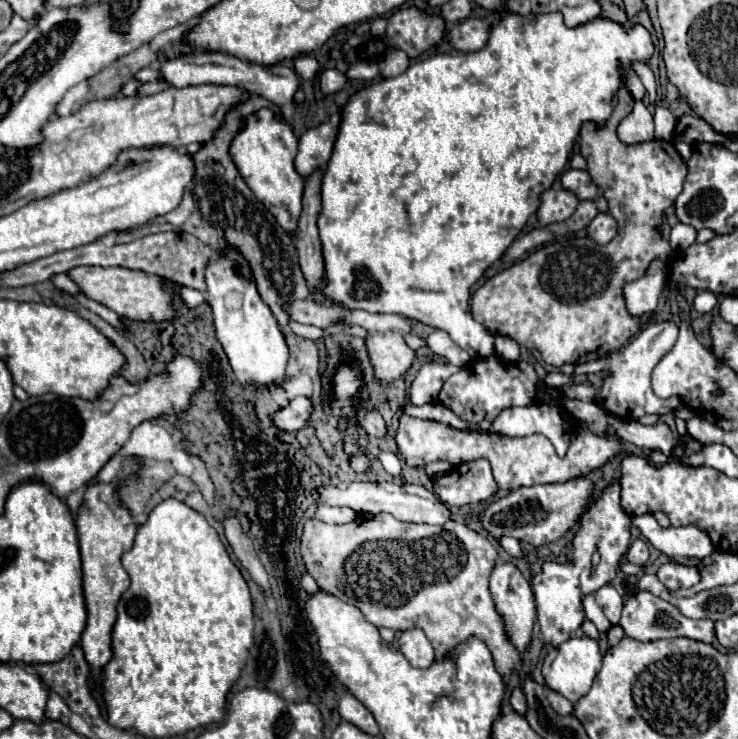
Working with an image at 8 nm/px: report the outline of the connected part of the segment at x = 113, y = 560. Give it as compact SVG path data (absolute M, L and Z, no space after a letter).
M90 483L84 493L82 507L76 515L76 529L78 529L78 543L82 555L84 597L88 607L88 625L82 633L82 649L92 667L104 667L112 657L110 633L116 621L116 603L130 583L130 577L124 571L120 559L134 545L138 527L132 521L130 511L116 497L114 485Z

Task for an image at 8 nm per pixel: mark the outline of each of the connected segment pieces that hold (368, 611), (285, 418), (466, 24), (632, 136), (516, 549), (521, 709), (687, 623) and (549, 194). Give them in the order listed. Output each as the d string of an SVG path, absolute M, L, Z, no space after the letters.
M358 513L358 517L346 525L326 525L318 519L310 519L304 525L300 551L308 573L316 579L324 593L358 607L364 619L376 627L388 627L392 631L420 627L430 639L438 659L454 645L474 635L488 645L502 677L510 677L514 667L522 663L522 651L510 641L504 617L496 611L488 591L488 575L498 561L498 553L486 537L466 525L456 521L448 521L444 525L416 525L398 521L388 513Z
M296 397L294 401L290 401L288 407L280 409L274 415L274 423L276 423L276 427L280 427L284 431L300 431L306 425L312 411L314 411L312 399Z
M490 15L486 19L466 19L462 23L456 23L448 31L450 45L464 53L482 49L488 41L488 29L492 21L496 21L496 15Z
M636 101L632 115L624 117L618 125L618 137L626 145L654 141L654 119L642 101Z
M500 537L500 545L504 547L506 553L510 553L512 557L520 557L522 551L520 551L520 541L518 539L512 539L512 537Z
M514 689L514 691L512 691L510 703L512 703L512 707L514 707L514 711L516 711L516 713L520 713L520 715L526 715L528 707L526 707L526 699L524 699L524 693L522 693L520 689Z
M640 591L626 601L626 605L622 609L620 627L624 629L626 637L632 637L636 641L658 641L658 639L688 637L688 639L696 639L702 643L712 643L716 639L712 619L700 619L700 621L688 619L672 603L666 603L664 599L660 599L648 591Z
M548 189L542 195L542 205L538 209L538 223L542 227L546 227L546 225L552 225L558 221L566 221L572 217L578 203L580 201L570 191Z

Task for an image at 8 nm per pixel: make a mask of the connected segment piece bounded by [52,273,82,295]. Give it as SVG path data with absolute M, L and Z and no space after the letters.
M60 273L60 275L54 275L52 277L52 281L54 281L54 285L56 287L60 287L62 291L68 291L70 295L80 295L82 291L80 291L80 287L68 277L68 275L64 275L64 273Z

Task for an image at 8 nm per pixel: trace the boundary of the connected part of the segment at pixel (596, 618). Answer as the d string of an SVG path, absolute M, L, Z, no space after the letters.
M594 593L583 598L583 607L585 617L594 623L599 632L607 632L610 629L611 623L598 607Z

